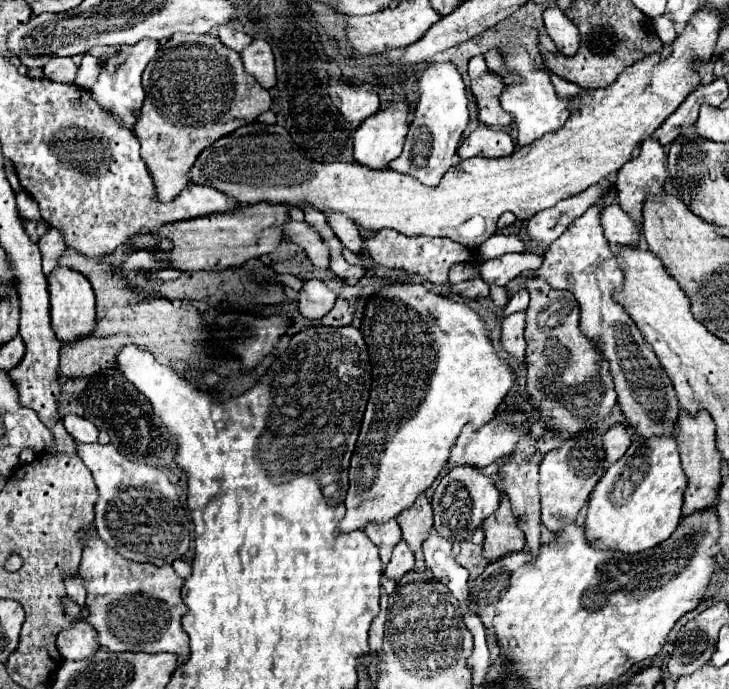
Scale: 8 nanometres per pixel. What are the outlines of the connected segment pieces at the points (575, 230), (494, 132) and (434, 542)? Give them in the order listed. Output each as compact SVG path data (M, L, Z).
M598 203L590 207L582 217L578 217L550 245L542 267L534 271L532 277L546 279L554 289L566 289L574 293L580 305L580 329L600 347L604 359L610 359L618 405L626 417L626 423L646 439L656 435L672 435L676 415L680 415L680 403L672 381L668 379L664 367L660 367L660 361L656 359L652 347L648 347L640 329L636 327L636 323L632 323L632 317L614 299L614 293L624 285L624 273L600 225L602 207L604 205Z
M478 125L478 129L472 131L462 141L462 145L458 147L458 155L460 155L460 159L504 157L504 155L510 155L514 149L516 149L516 145L506 131Z
M432 531L430 537L424 541L422 551L424 551L424 561L428 571L440 583L444 583L442 577L450 577L454 567L460 567L452 557L452 545L444 537L440 537L436 531Z

